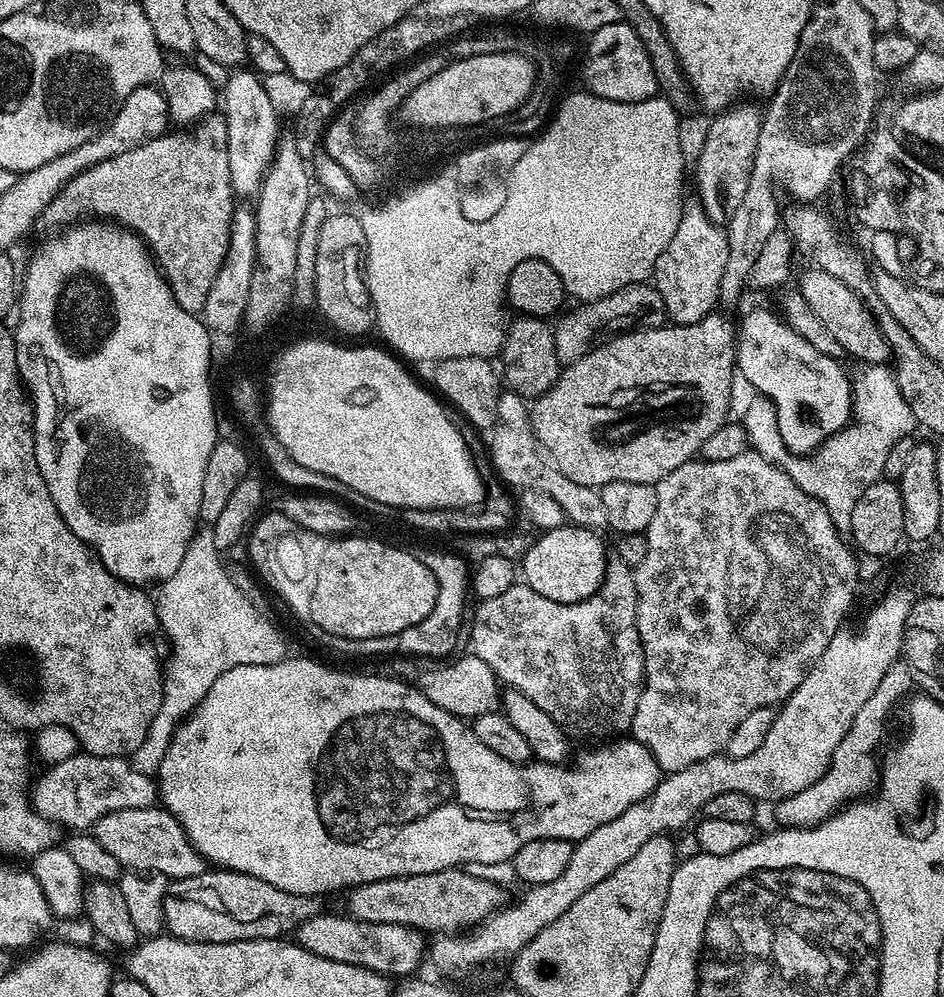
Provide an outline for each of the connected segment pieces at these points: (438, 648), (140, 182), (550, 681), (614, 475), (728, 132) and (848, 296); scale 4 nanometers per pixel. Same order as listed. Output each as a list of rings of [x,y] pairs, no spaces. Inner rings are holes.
[[[428,548],[424,549],[424,550],[418,550],[415,555],[418,558],[418,560],[420,562],[422,562],[422,564],[424,566],[426,566],[426,568],[428,570],[430,570],[430,574],[434,575],[435,578],[435,584],[438,586],[438,598],[435,599],[434,602],[434,609],[432,609],[432,611],[430,612],[430,614],[428,614],[426,616],[426,618],[424,618],[422,620],[422,622],[418,622],[415,623],[414,626],[410,626],[407,627],[406,630],[402,631],[399,633],[398,636],[396,636],[396,647],[399,648],[399,653],[402,653],[403,655],[405,654],[412,654],[414,656],[426,656],[428,658],[438,658],[440,656],[444,656],[448,653],[450,653],[453,648],[454,648],[454,642],[456,640],[456,630],[459,628],[461,622],[462,622],[462,618],[464,616],[464,606],[466,604],[466,592],[467,592],[467,596],[468,596],[468,591],[470,588],[470,566],[469,563],[467,562],[466,558],[462,557],[461,555],[458,555],[457,553],[451,552],[452,554],[448,553],[448,552],[442,552],[440,550],[430,550]]]
[[[209,114],[199,121],[195,128],[196,136],[171,136],[171,134],[157,136],[156,139],[148,140],[142,146],[132,148],[128,152],[111,156],[108,160],[98,161],[94,167],[87,168],[85,172],[80,172],[79,175],[64,186],[64,191],[49,202],[48,212],[54,214],[59,208],[69,208],[72,212],[93,212],[96,215],[93,217],[115,222],[135,232],[148,245],[148,250],[152,253],[160,271],[164,273],[178,306],[182,306],[182,310],[187,312],[200,314],[203,313],[206,306],[210,286],[214,286],[214,278],[218,278],[218,270],[224,265],[224,259],[228,253],[234,211],[234,203],[232,204],[232,176],[234,176],[234,170],[228,165],[228,135],[226,134],[226,122],[223,115]]]
[[[609,559],[608,568],[604,571],[604,584],[593,596],[586,598],[577,604],[563,604],[562,602],[550,602],[550,598],[542,598],[534,590],[526,586],[515,586],[506,590],[498,598],[486,598],[476,604],[476,613],[472,616],[472,648],[471,655],[482,658],[490,670],[494,670],[497,680],[501,685],[518,690],[534,702],[534,706],[546,710],[554,722],[558,722],[560,727],[569,734],[577,732],[580,736],[604,736],[600,738],[616,738],[627,733],[634,722],[634,710],[638,710],[638,698],[644,688],[644,651],[640,645],[640,635],[636,625],[636,578],[630,574],[629,569],[624,567],[621,560]],[[615,580],[624,580],[624,588],[608,588]]]
[[[713,314],[702,318],[697,324],[674,324],[669,323],[663,328],[640,328],[623,334],[613,335],[612,340],[605,344],[597,343],[582,358],[567,365],[561,371],[559,378],[546,390],[546,394],[535,397],[531,405],[532,428],[541,449],[550,457],[556,468],[570,478],[570,482],[578,482],[578,486],[590,486],[600,489],[602,485],[610,482],[642,482],[643,484],[655,485],[670,470],[678,470],[685,462],[693,459],[699,453],[700,448],[727,421],[727,410],[730,407],[730,388],[732,376],[738,372],[736,366],[736,342],[738,339],[737,329],[726,317],[721,314]]]
[[[738,104],[717,115],[720,117],[709,126],[708,137],[705,138],[704,145],[700,148],[700,157],[696,160],[696,182],[702,192],[701,199],[706,202],[724,200],[725,209],[728,210],[736,208],[738,202],[742,202],[748,189],[762,119],[759,107],[756,109],[752,104]]]
[[[815,266],[808,267],[800,276],[798,291],[802,294],[811,312],[818,318],[831,337],[842,346],[845,355],[852,356],[864,363],[884,364],[891,359],[891,348],[881,334],[880,326],[871,309],[853,288],[843,285],[838,278],[831,277],[826,271]]]

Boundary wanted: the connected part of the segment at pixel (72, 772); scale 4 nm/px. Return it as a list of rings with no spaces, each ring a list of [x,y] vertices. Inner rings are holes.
[[[77,754],[66,758],[66,762],[58,762],[47,769],[48,773],[37,779],[30,788],[30,803],[39,816],[45,816],[53,824],[65,824],[68,830],[88,830],[98,823],[106,814],[114,810],[127,808],[151,808],[158,800],[158,784],[147,772],[133,768],[123,756],[89,756]]]

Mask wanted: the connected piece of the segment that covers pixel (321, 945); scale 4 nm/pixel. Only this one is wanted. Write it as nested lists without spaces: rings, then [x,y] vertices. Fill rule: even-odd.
[[[325,914],[322,916],[310,918],[308,921],[302,921],[294,931],[295,943],[301,944],[310,954],[318,954],[322,958],[330,958],[334,962],[346,962],[350,966],[362,966],[366,970],[381,972],[389,978],[408,978],[421,970],[420,963],[426,960],[426,936],[417,928],[407,928],[397,924],[371,924],[361,920],[353,920],[347,914],[341,916],[332,916]]]

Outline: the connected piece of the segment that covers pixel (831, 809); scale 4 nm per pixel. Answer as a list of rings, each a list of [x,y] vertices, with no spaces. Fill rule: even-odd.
[[[897,662],[890,666],[890,670],[886,670],[882,682],[878,682],[878,690],[874,690],[874,694],[866,698],[862,710],[854,714],[854,722],[850,730],[846,730],[846,738],[838,742],[838,750],[834,750],[826,774],[822,774],[822,778],[818,778],[814,786],[785,800],[775,801],[776,820],[780,828],[814,828],[823,820],[836,815],[849,802],[859,801],[873,791],[878,780],[878,760],[875,760],[872,755],[875,754],[880,738],[884,734],[884,719],[887,718],[892,706],[902,696],[907,697],[913,688],[912,676],[908,673],[907,664]]]

